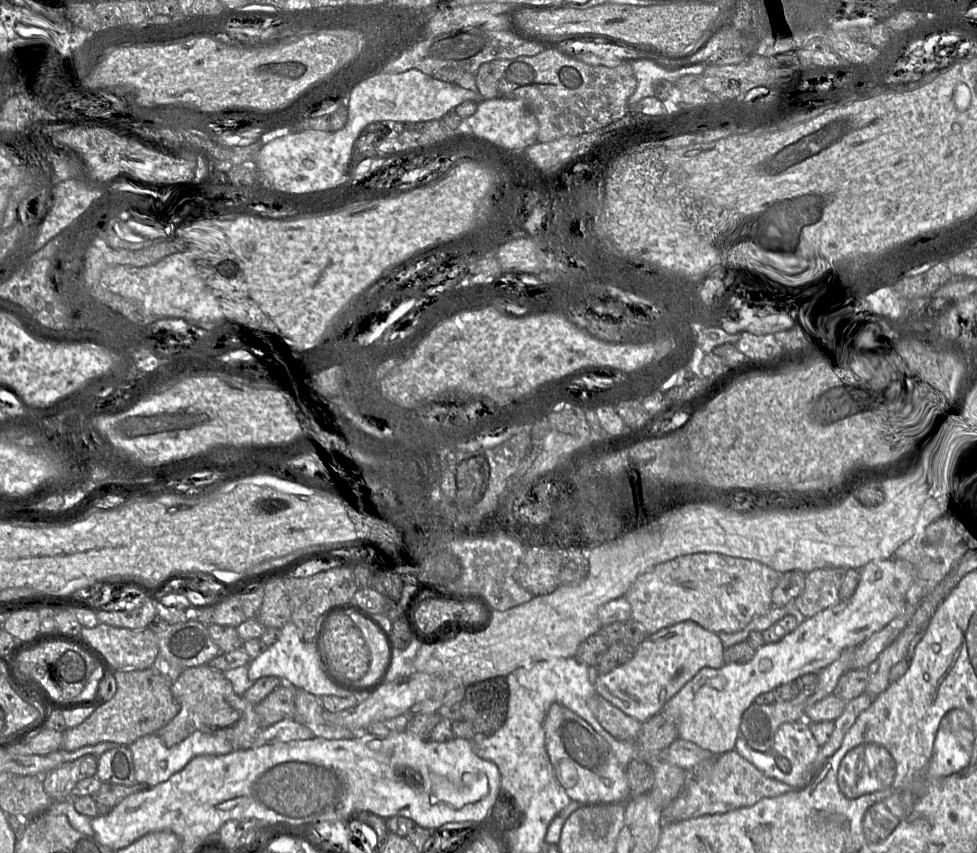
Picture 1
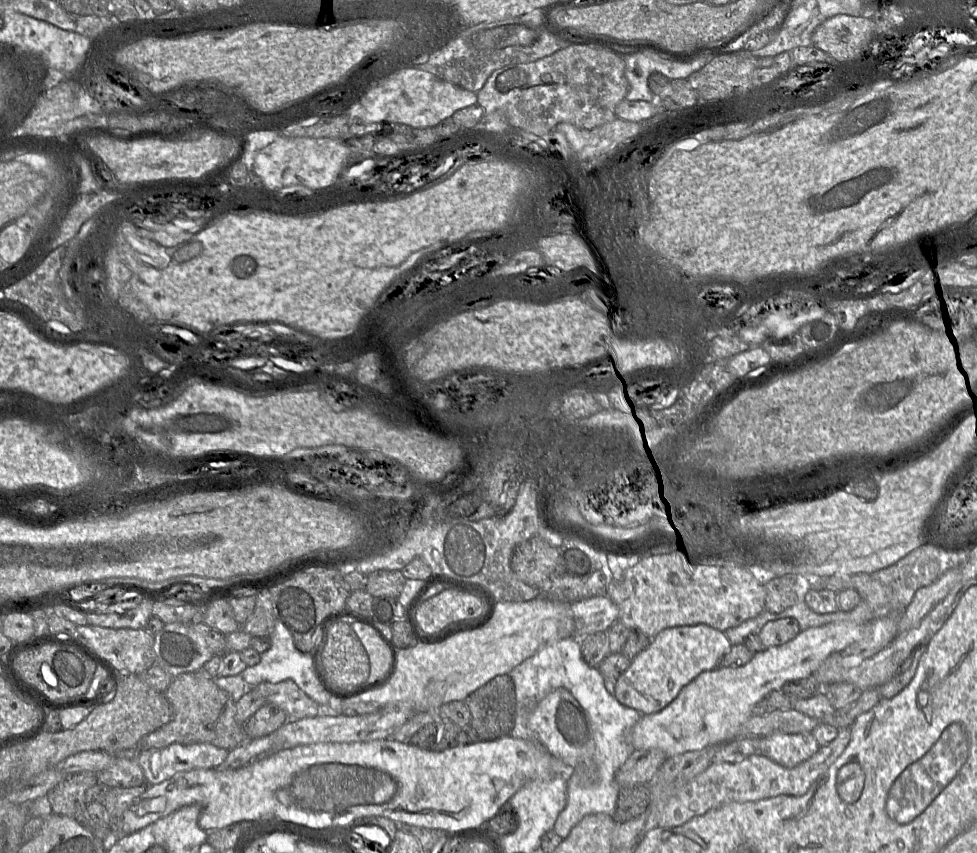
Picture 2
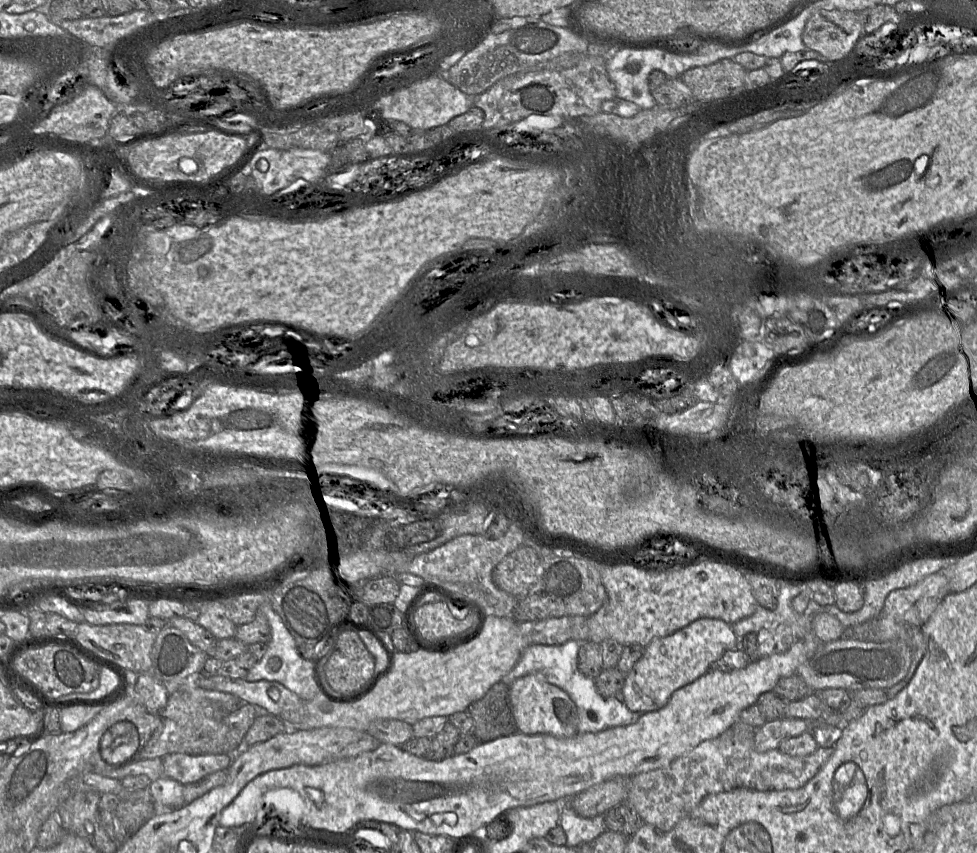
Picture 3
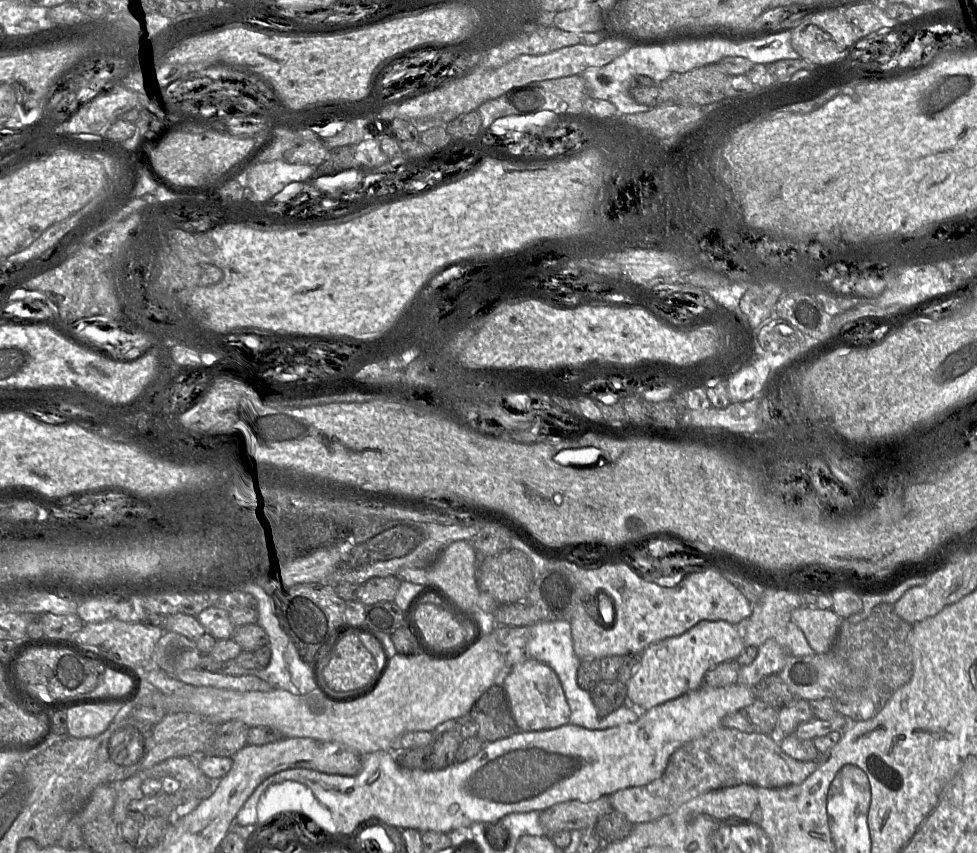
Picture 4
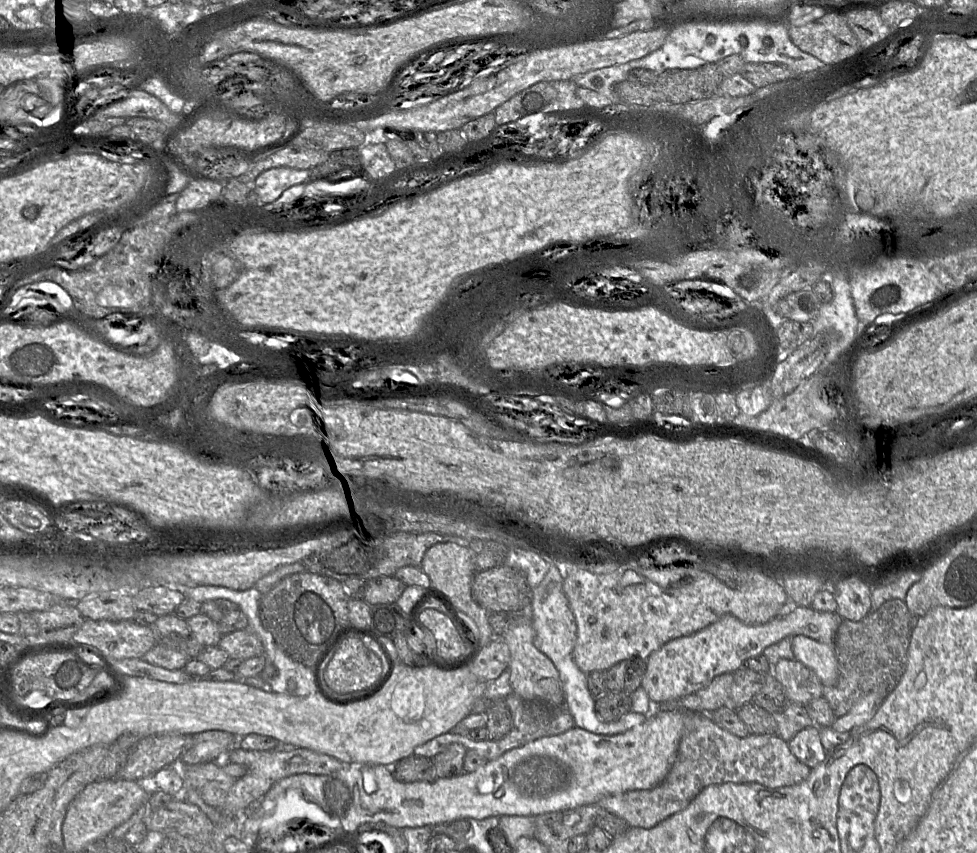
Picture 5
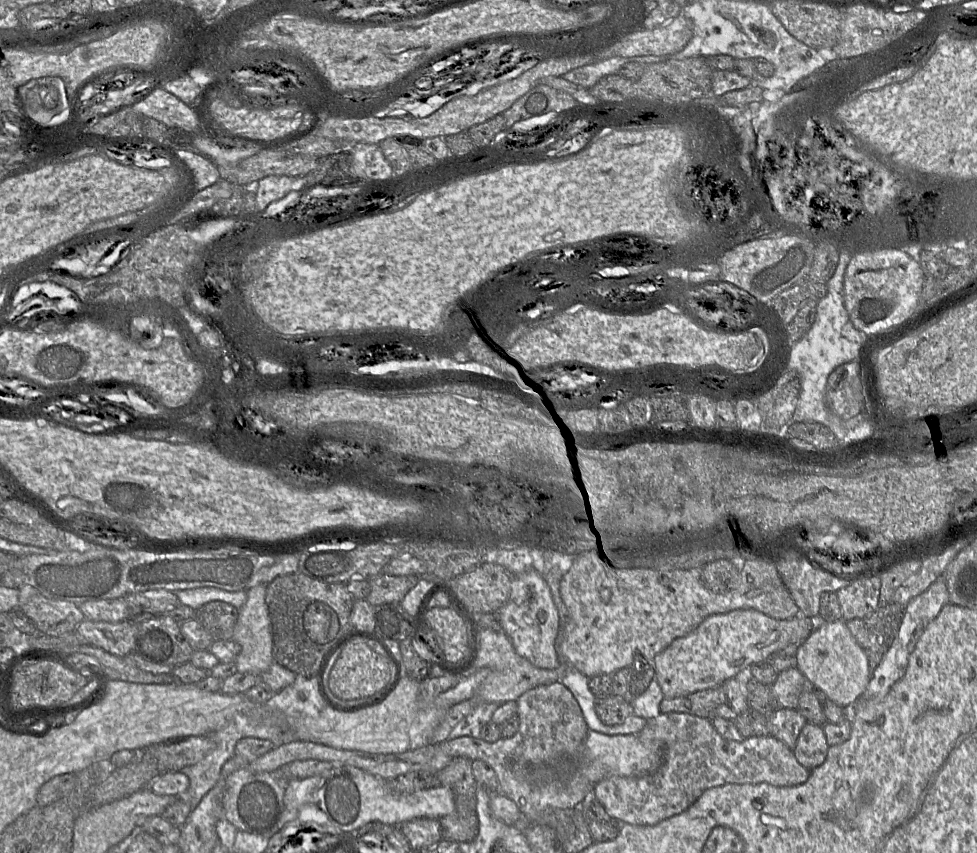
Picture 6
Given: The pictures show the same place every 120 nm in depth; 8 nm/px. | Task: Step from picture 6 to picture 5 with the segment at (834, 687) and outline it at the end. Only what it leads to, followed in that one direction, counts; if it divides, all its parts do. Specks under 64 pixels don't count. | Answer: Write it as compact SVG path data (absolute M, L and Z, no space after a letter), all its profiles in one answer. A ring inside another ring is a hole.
M796 635L791 639L795 660L811 669L823 686L834 686L839 676L838 662L833 644L820 643L807 636Z

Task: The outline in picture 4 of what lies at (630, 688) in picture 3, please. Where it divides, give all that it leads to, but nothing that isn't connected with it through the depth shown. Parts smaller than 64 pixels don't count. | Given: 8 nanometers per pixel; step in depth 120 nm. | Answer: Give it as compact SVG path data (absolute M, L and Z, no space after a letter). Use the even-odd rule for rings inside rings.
M702 621L682 635L669 637L651 644L641 653L641 661L635 673L626 684L627 697L633 704L645 711L678 698L703 685L705 674L713 667L727 661L736 660L745 648L741 626L726 621Z

